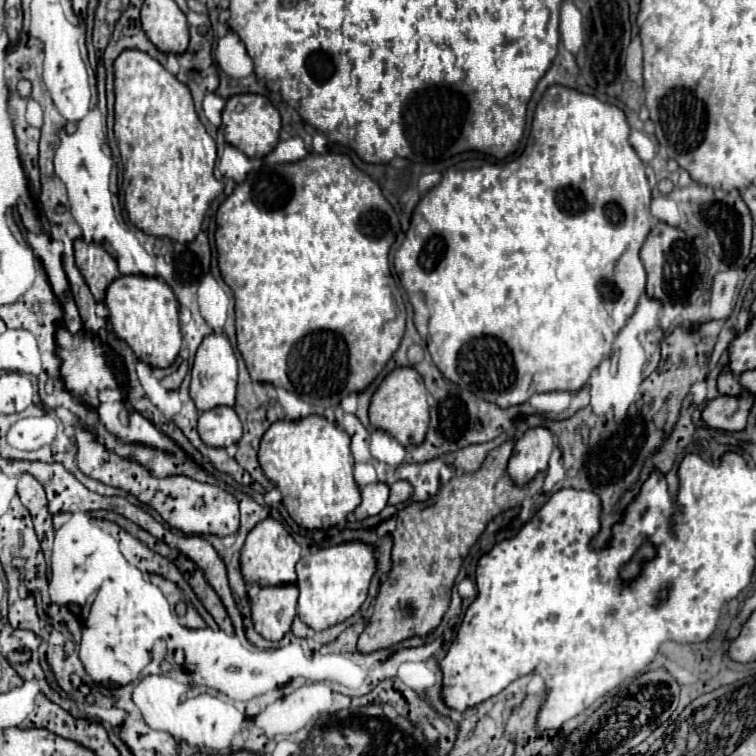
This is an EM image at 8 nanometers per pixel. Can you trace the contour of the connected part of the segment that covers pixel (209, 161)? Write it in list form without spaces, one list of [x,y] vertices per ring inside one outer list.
[[[122,51],[114,61],[114,93],[114,135],[124,163],[122,187],[128,219],[148,235],[190,243],[198,235],[210,203],[224,189],[224,183],[214,177],[216,143],[194,111],[190,89],[144,51]]]

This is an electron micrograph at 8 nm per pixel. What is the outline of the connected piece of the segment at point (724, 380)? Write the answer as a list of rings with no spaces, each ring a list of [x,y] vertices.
[[[724,369],[718,377],[718,389],[720,393],[724,395],[740,395],[742,393],[742,387],[740,383],[736,381],[736,377],[730,373],[730,369]]]

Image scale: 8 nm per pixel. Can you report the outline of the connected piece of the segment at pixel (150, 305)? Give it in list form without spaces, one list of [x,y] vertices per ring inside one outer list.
[[[120,275],[114,283],[110,283],[104,303],[110,311],[114,333],[132,347],[140,361],[154,367],[172,365],[180,351],[182,335],[178,325],[178,301],[162,279],[146,275]]]

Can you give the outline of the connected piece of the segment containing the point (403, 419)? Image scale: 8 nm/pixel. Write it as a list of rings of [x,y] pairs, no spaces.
[[[396,367],[392,369],[380,387],[374,391],[370,401],[370,423],[398,439],[404,447],[414,447],[424,441],[428,429],[428,391],[424,387],[422,377],[412,367]]]

